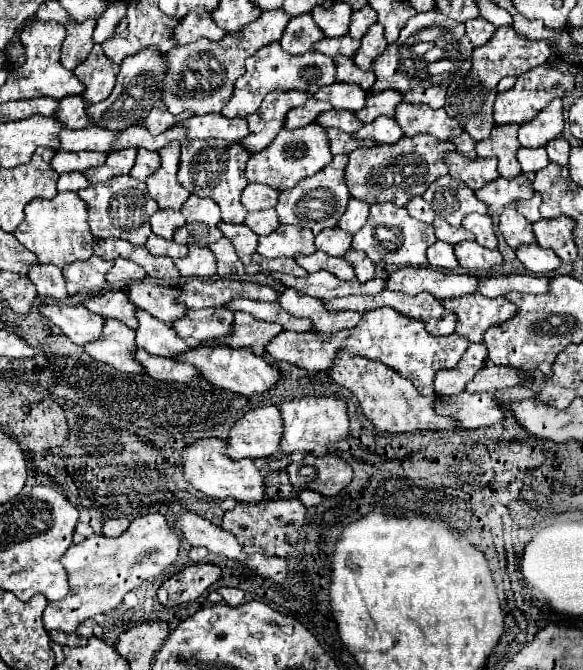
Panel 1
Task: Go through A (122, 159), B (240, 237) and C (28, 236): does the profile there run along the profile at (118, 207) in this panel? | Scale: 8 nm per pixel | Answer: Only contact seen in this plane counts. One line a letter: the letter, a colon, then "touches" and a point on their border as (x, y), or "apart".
A: touches (110, 178)
B: apart
C: touches (88, 214)

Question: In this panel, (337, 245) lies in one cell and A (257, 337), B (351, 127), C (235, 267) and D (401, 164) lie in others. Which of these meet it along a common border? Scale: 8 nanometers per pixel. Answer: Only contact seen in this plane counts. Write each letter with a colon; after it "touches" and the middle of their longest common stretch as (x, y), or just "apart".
A: apart
B: apart
C: apart
D: apart

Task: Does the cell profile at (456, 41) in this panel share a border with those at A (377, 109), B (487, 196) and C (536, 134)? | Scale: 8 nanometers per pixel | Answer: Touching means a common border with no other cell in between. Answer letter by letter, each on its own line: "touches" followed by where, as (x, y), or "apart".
A: touches (387, 89)
B: apart
C: apart

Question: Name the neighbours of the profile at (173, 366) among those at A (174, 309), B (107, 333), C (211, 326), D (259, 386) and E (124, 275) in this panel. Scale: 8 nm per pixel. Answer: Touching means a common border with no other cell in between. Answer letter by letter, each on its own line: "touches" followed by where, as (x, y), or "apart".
A: apart
B: touches (136, 360)
C: apart
D: touches (187, 364)
E: apart

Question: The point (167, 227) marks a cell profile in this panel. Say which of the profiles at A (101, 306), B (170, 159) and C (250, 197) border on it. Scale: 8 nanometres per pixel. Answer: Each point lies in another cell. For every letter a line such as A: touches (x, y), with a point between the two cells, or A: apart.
A: apart
B: touches (170, 208)
C: apart

